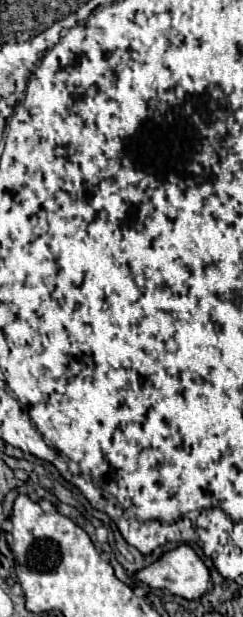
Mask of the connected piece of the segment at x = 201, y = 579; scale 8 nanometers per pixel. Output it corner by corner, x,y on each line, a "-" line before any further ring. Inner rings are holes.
186,544
166,552
158,562
136,572
136,578
150,588
168,590
186,600
202,598
210,588
210,570

